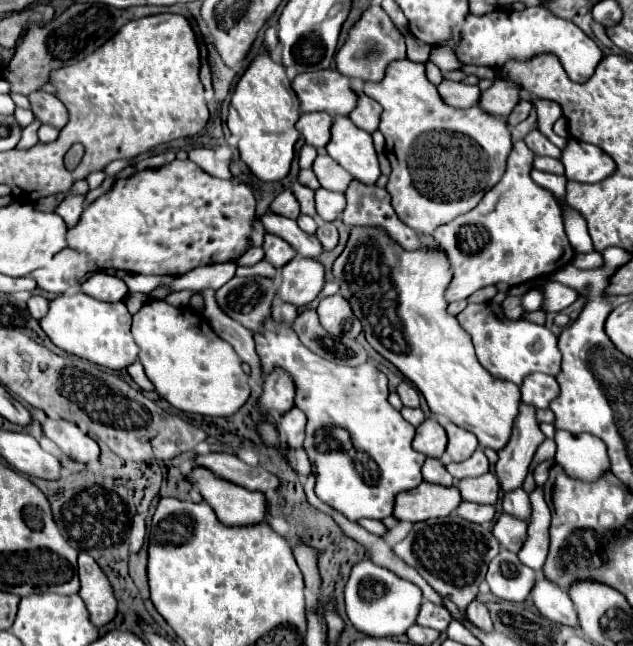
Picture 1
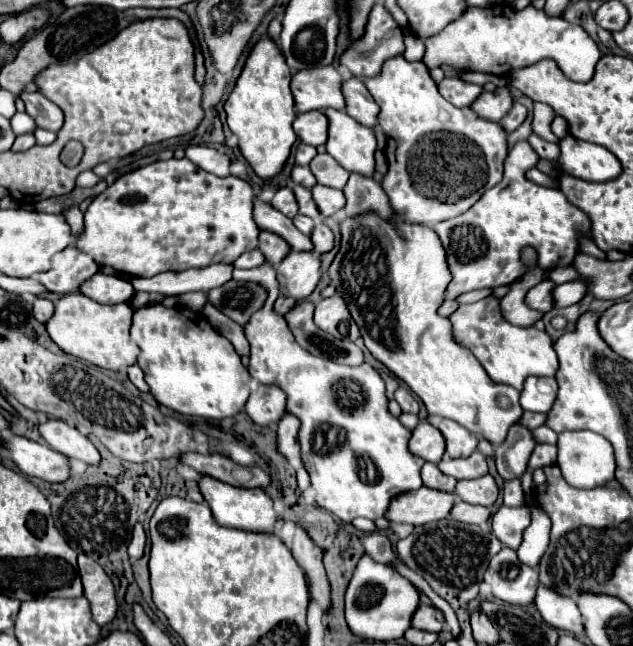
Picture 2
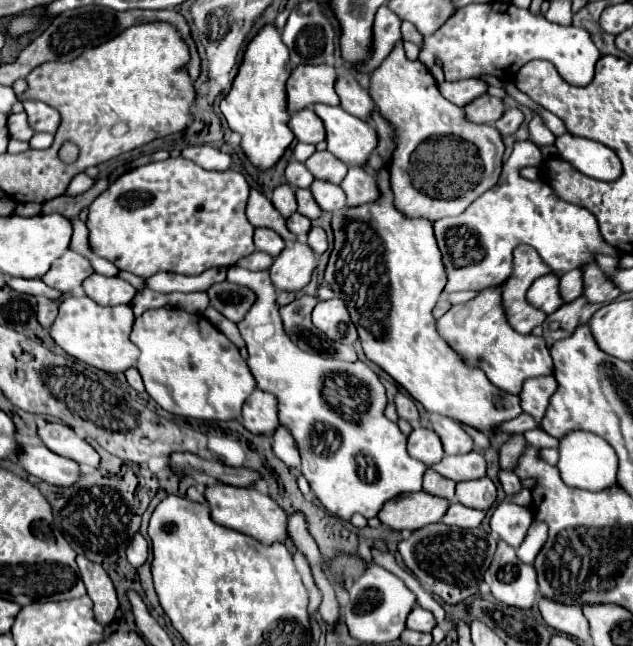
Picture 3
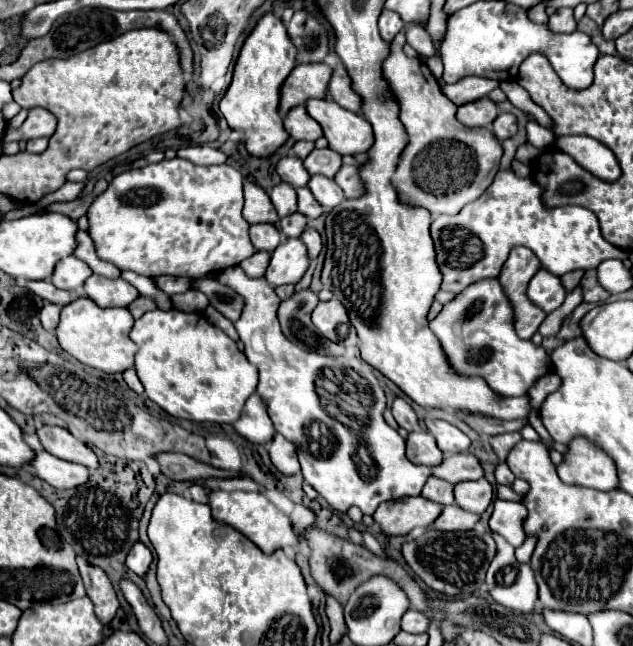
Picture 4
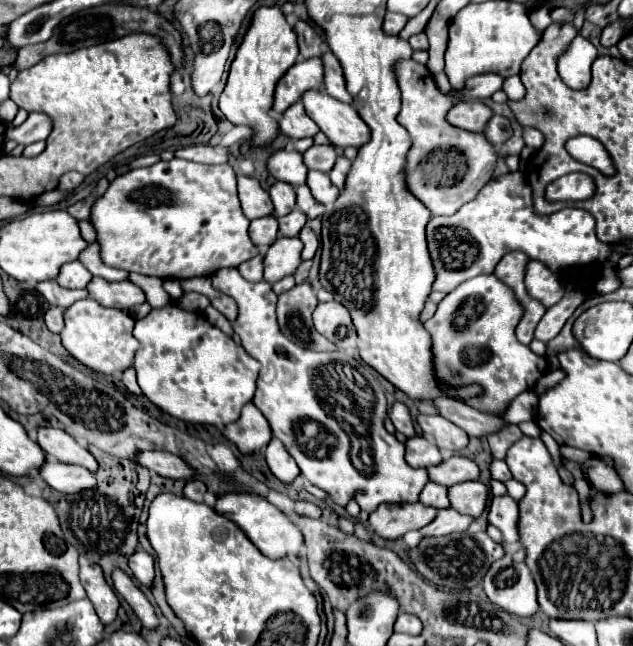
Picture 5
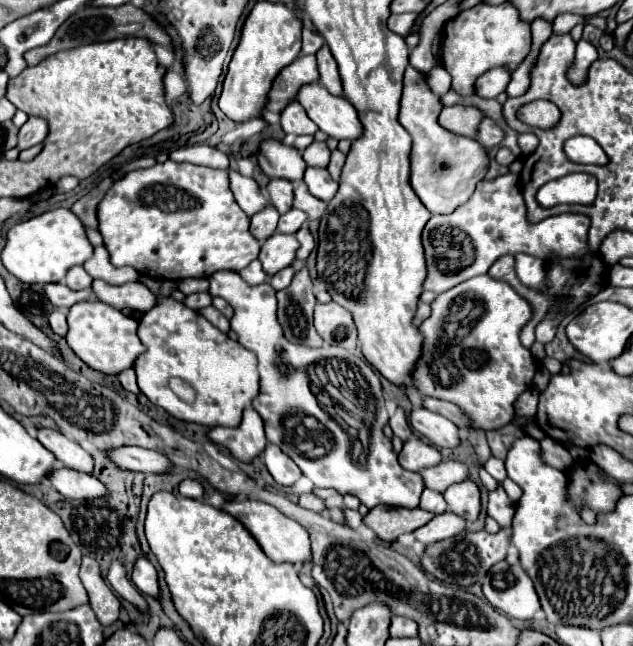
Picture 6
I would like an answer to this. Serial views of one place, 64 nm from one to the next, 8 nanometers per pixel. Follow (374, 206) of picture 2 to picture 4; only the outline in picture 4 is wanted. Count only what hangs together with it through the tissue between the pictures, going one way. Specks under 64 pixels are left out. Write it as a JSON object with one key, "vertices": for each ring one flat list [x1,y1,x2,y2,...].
{"vertices":[[342,164,342,168,336,172,334,182,344,190,346,198,356,198,362,192,362,188,360,188,362,184,360,184,358,170,354,164]]}

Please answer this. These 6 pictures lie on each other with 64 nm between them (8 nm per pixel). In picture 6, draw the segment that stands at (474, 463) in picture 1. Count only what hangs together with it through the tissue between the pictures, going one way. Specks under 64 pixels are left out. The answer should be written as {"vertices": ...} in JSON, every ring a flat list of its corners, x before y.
{"vertices":[[446,460,432,468,422,470,424,486,430,490,440,490,440,492,444,492,450,484,466,480,466,476,468,476,468,466,454,460]]}

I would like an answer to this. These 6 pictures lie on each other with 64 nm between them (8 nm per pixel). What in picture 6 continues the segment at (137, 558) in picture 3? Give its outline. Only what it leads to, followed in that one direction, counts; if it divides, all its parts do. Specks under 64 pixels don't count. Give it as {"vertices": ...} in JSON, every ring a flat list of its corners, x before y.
{"vertices":[[140,558,136,562,134,572,132,572,132,582,144,596,152,596,152,598,160,600,160,586,156,580,156,568,146,558]]}

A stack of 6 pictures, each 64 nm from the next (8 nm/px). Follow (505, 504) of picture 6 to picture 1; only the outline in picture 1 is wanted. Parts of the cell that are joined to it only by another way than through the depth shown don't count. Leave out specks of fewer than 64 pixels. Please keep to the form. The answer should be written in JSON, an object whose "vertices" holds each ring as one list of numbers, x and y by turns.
{"vertices":[[502,512,494,524,494,536,498,538,502,548,518,552,526,540,526,528,528,522,520,522,520,518,512,518,510,514]]}

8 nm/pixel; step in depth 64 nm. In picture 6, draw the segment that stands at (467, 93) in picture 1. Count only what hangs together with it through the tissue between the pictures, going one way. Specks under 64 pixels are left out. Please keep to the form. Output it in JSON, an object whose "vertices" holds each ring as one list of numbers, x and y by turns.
{"vertices":[[506,66,492,68,476,80,476,94,482,98,496,98,500,92,506,92,508,82,510,82,510,70]]}

